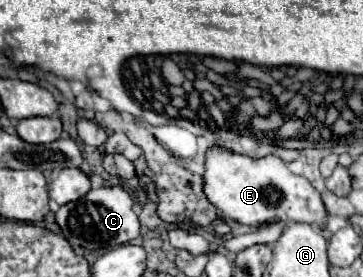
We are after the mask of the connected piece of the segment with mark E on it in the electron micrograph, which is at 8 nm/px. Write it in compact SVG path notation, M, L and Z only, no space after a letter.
M213 147L207 151L203 181L205 195L219 209L219 213L241 225L257 227L273 221L297 221L317 225L319 229L327 227L327 211L319 191L305 177L291 173L287 163L275 155L253 159L235 155L223 147Z

